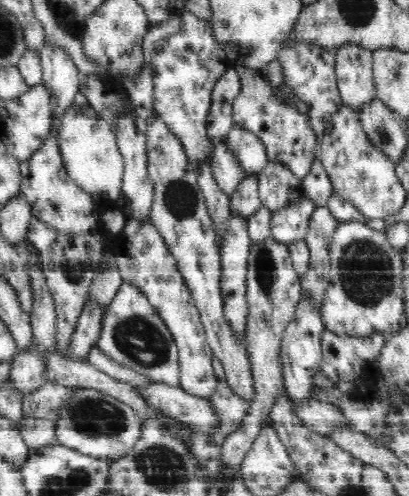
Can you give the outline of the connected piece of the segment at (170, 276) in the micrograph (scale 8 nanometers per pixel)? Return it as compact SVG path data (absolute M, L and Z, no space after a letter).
M126 220L115 259L123 278L132 286L137 286L154 310L162 317L179 350L180 386L192 396L210 398L218 388L218 379L212 367L213 350L207 341L198 307L188 290L182 275L179 274L174 257L150 221Z

